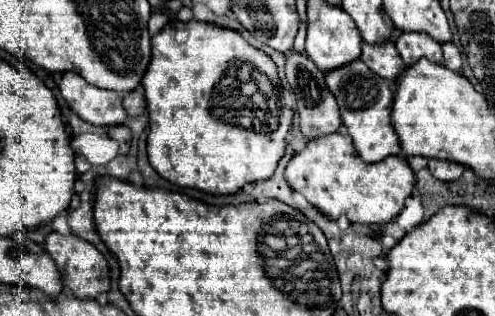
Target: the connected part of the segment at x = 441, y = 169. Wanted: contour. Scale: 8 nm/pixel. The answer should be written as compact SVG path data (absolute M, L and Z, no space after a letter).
M428 160L428 170L438 178L438 180L444 180L444 182L450 182L450 180L456 180L462 172L464 172L464 166L456 164L456 162L450 162L450 160Z

